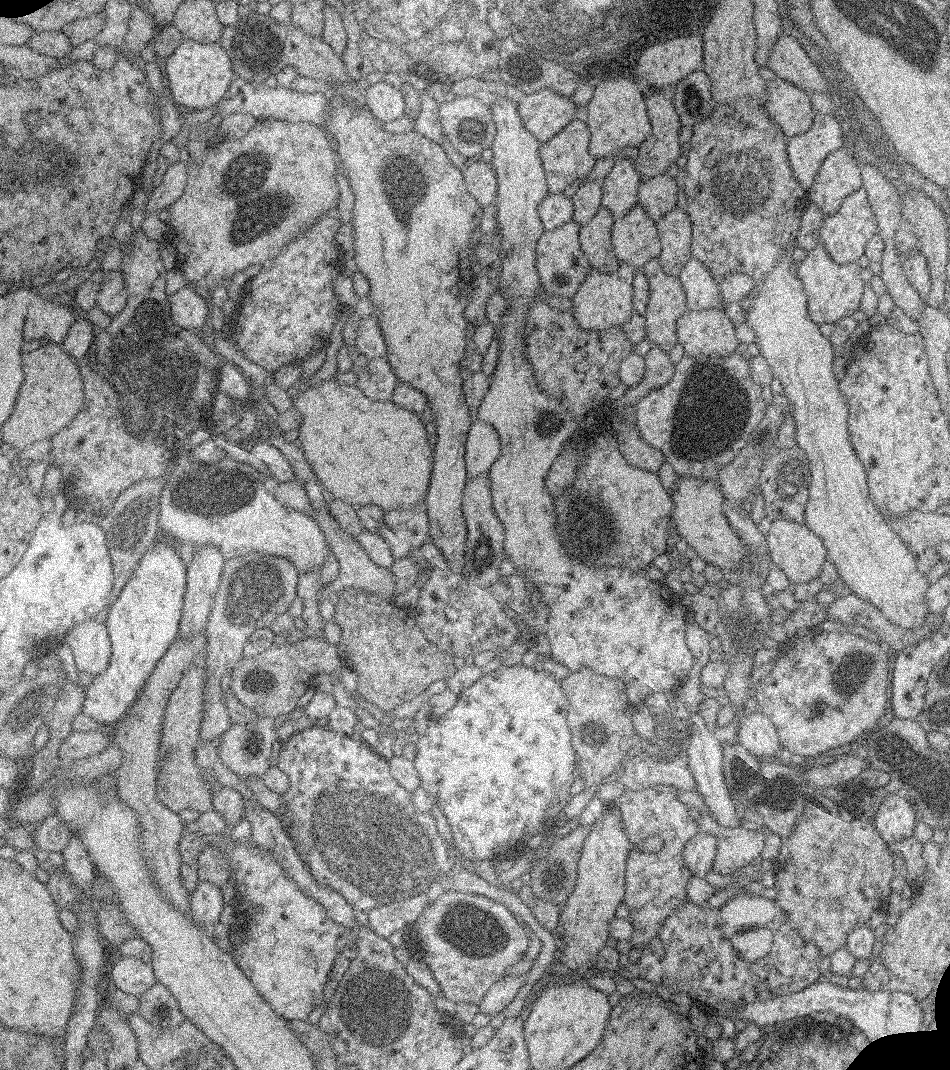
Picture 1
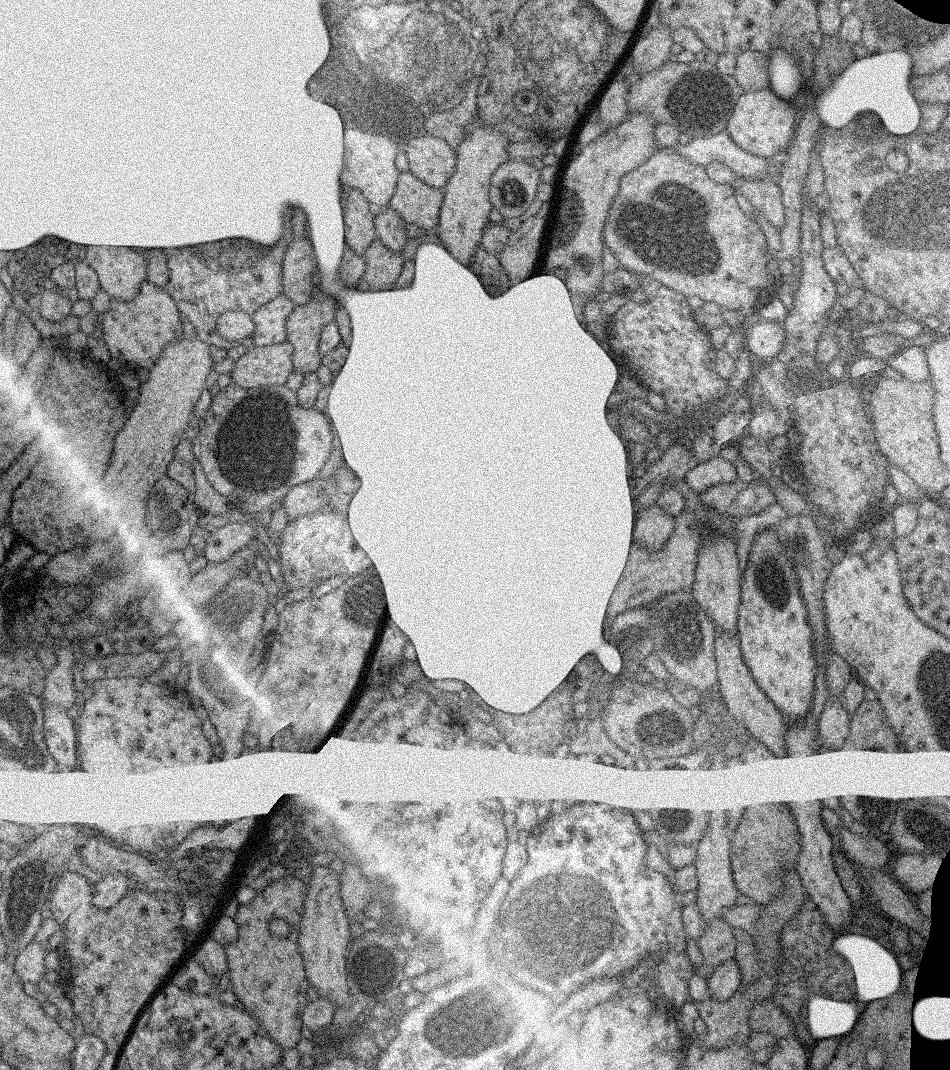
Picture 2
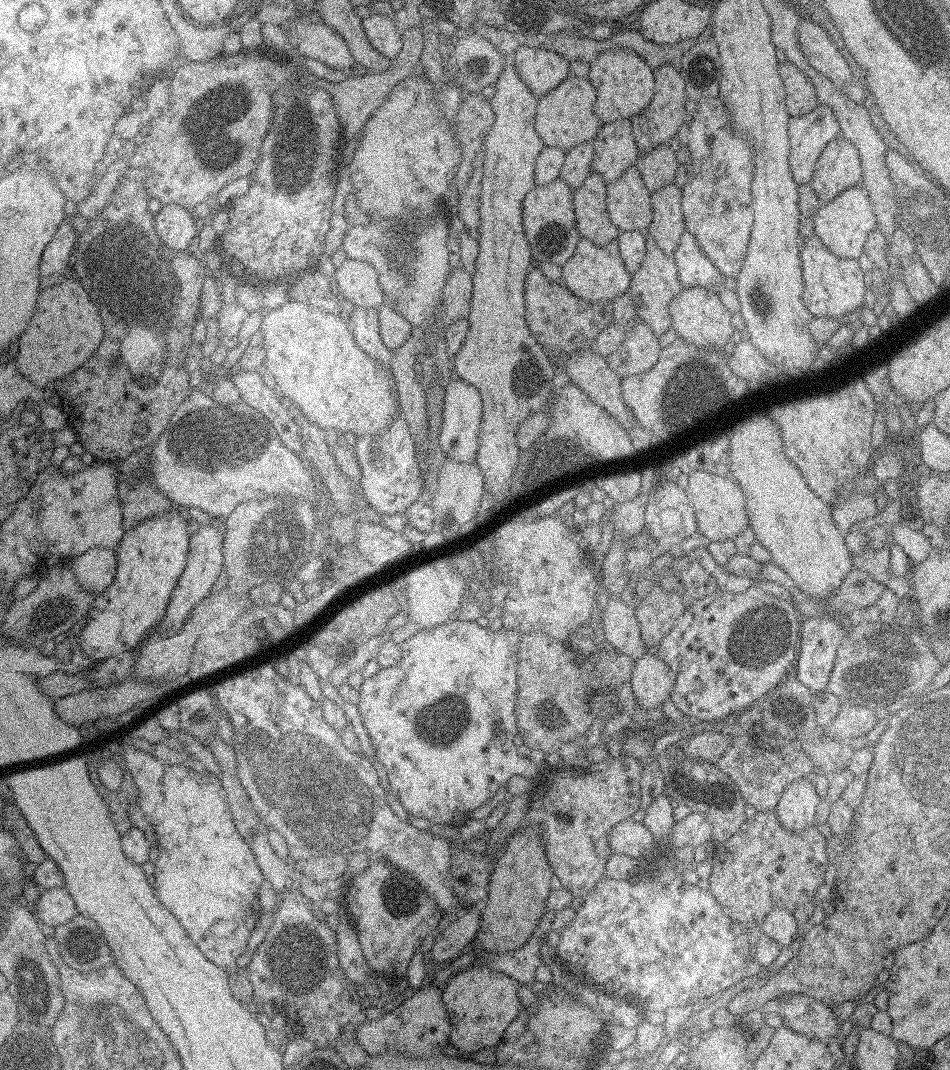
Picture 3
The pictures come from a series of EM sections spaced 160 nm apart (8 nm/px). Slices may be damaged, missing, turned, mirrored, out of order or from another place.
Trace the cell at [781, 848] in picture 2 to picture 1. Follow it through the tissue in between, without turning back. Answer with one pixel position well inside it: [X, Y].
[180, 787]

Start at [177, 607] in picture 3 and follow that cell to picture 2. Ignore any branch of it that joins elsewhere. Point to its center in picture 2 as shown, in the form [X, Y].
[717, 588]

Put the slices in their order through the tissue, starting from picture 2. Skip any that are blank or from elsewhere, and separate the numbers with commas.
2, 1, 3

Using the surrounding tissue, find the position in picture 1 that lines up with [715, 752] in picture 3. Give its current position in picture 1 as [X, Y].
[813, 785]

